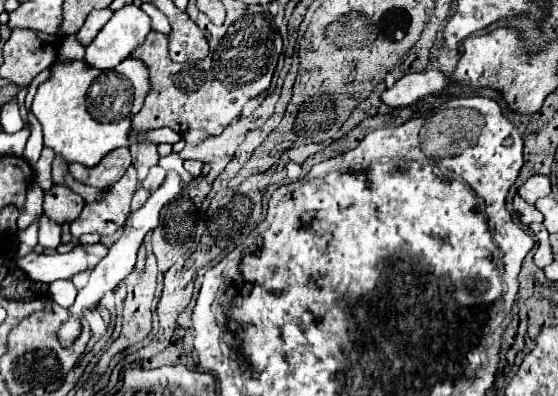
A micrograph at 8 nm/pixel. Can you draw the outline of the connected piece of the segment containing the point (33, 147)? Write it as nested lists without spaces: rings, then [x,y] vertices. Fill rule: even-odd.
[[[31,112],[28,114],[28,121],[32,124],[32,130],[24,148],[23,157],[33,165],[40,158],[44,148],[43,133],[40,123]]]

